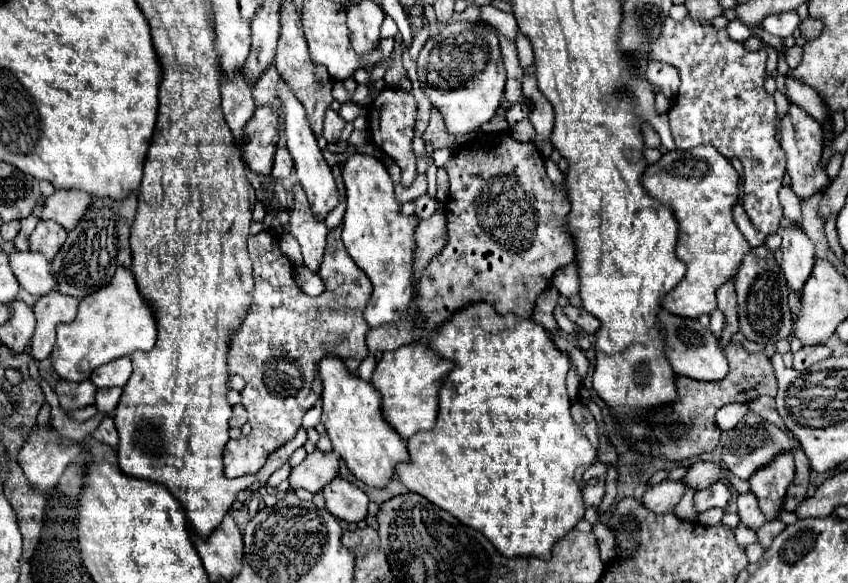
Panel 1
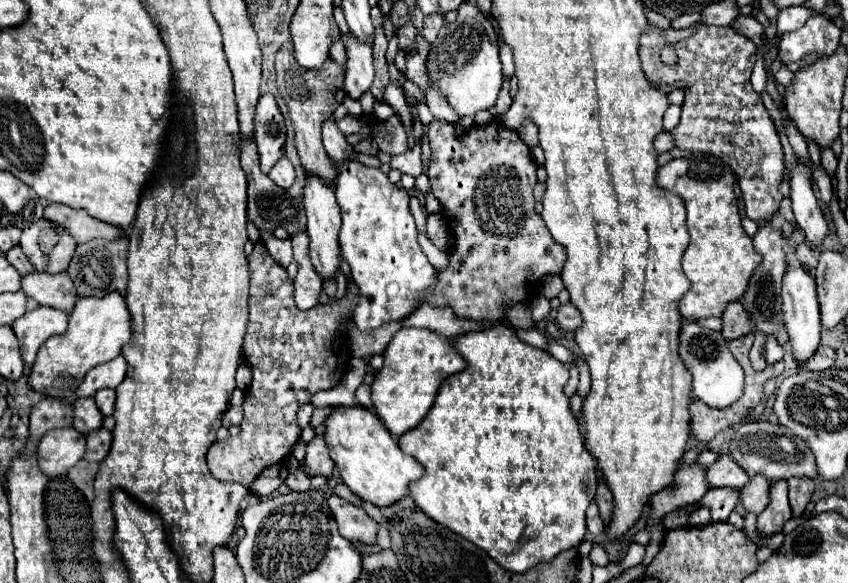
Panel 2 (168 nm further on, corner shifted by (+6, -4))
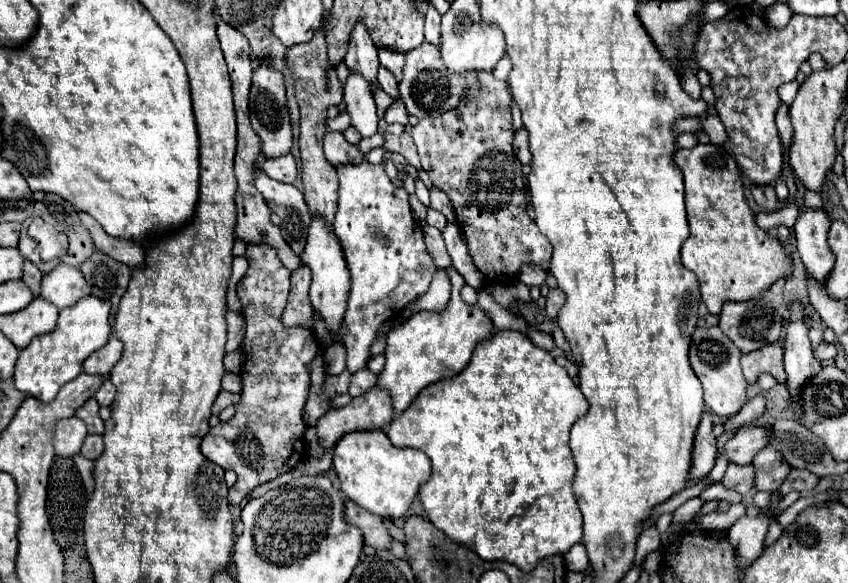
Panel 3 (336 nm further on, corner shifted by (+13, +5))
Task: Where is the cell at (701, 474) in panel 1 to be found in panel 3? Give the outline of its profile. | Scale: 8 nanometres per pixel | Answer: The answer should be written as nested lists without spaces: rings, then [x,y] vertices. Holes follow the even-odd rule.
[[[741,428],[731,440],[727,440],[721,454],[731,464],[745,466],[765,446],[767,446],[767,430],[765,428]]]

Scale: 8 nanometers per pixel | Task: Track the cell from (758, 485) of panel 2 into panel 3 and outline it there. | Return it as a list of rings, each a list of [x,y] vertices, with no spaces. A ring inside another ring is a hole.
[[[767,446],[753,458],[751,466],[755,468],[753,488],[757,492],[775,492],[783,484],[785,476],[789,474],[789,464],[785,464],[783,456],[773,448]]]

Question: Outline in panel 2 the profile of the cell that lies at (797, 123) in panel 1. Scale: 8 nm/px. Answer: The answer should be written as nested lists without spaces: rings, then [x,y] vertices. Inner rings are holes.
[[[798,163],[794,169],[794,175],[790,177],[790,199],[792,199],[792,211],[798,229],[804,233],[810,247],[822,245],[824,237],[828,235],[828,221],[818,205],[818,199],[812,191],[812,173],[808,167]]]

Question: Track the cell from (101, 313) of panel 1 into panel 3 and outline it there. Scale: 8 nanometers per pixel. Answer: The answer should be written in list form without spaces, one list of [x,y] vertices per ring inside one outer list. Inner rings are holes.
[[[85,296],[77,300],[77,304],[63,308],[59,312],[59,324],[53,332],[39,336],[37,340],[31,340],[29,348],[19,352],[19,360],[15,366],[15,386],[21,392],[27,392],[43,402],[51,402],[59,388],[67,384],[69,380],[77,378],[83,370],[83,360],[103,348],[109,342],[111,336],[111,324],[109,324],[111,304],[97,298],[97,296]]]

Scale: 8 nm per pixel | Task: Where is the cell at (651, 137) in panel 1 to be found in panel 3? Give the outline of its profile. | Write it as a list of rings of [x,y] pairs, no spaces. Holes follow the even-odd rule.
[[[683,118],[683,120],[677,120],[677,122],[675,122],[675,132],[677,132],[677,134],[697,132],[697,130],[701,130],[701,126],[699,126],[699,122],[693,120],[693,118]]]

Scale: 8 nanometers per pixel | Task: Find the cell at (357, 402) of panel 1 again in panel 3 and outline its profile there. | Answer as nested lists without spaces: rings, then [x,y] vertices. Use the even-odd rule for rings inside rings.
[[[383,430],[347,432],[333,446],[333,468],[349,500],[377,516],[387,518],[403,516],[411,500],[417,496],[419,486],[431,474],[431,462],[421,450],[393,446]]]

